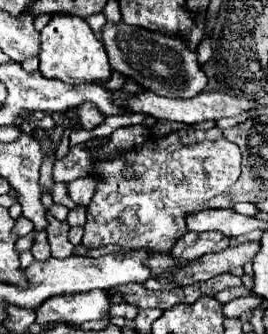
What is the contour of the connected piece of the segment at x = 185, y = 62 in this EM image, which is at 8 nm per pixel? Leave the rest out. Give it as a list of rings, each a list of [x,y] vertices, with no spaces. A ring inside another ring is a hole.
[[[105,23],[101,29],[101,41],[109,55],[111,67],[123,75],[129,75],[135,83],[141,83],[147,91],[165,97],[195,97],[207,85],[207,77],[197,63],[197,53],[187,47],[181,37],[161,35],[121,23]]]

